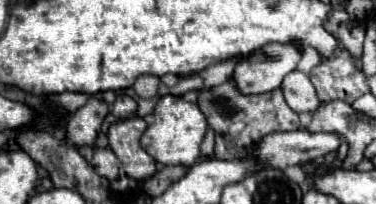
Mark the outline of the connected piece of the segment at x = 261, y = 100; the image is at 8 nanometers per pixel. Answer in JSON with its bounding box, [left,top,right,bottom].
[197,81,301,161]

